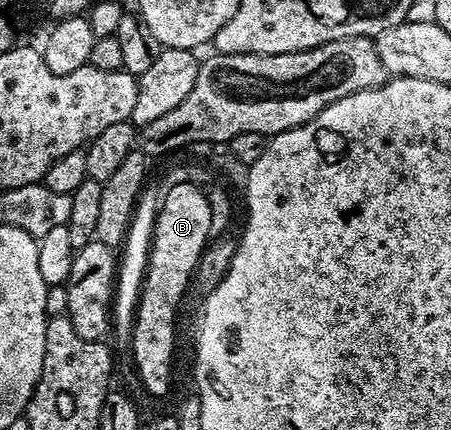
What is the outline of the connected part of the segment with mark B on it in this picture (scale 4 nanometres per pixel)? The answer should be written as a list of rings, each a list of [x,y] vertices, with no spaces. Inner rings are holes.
[[[192,183],[176,185],[166,194],[156,215],[148,267],[135,308],[130,353],[131,359],[136,359],[135,372],[149,397],[160,396],[168,388],[174,363],[168,348],[175,348],[172,345],[172,304],[176,304],[180,288],[186,288],[192,260],[198,260],[210,240],[210,206],[205,193],[203,187]]]

